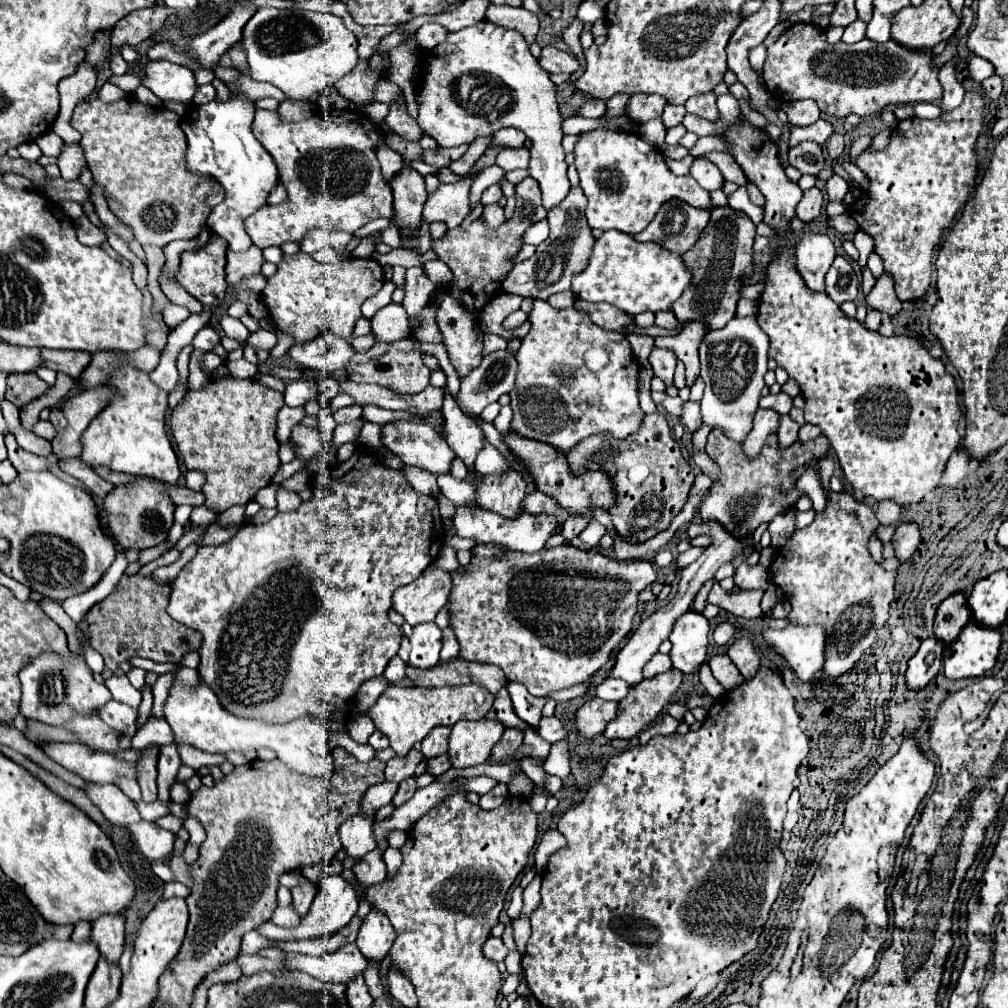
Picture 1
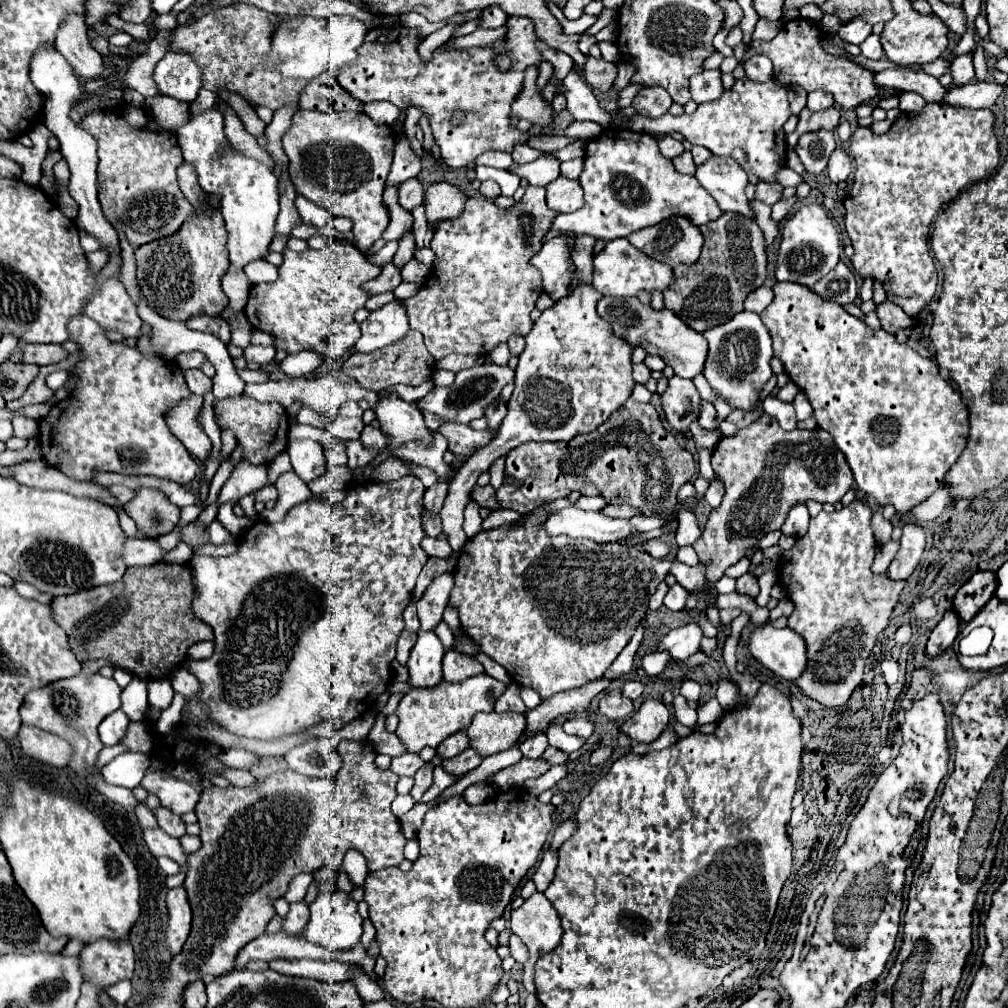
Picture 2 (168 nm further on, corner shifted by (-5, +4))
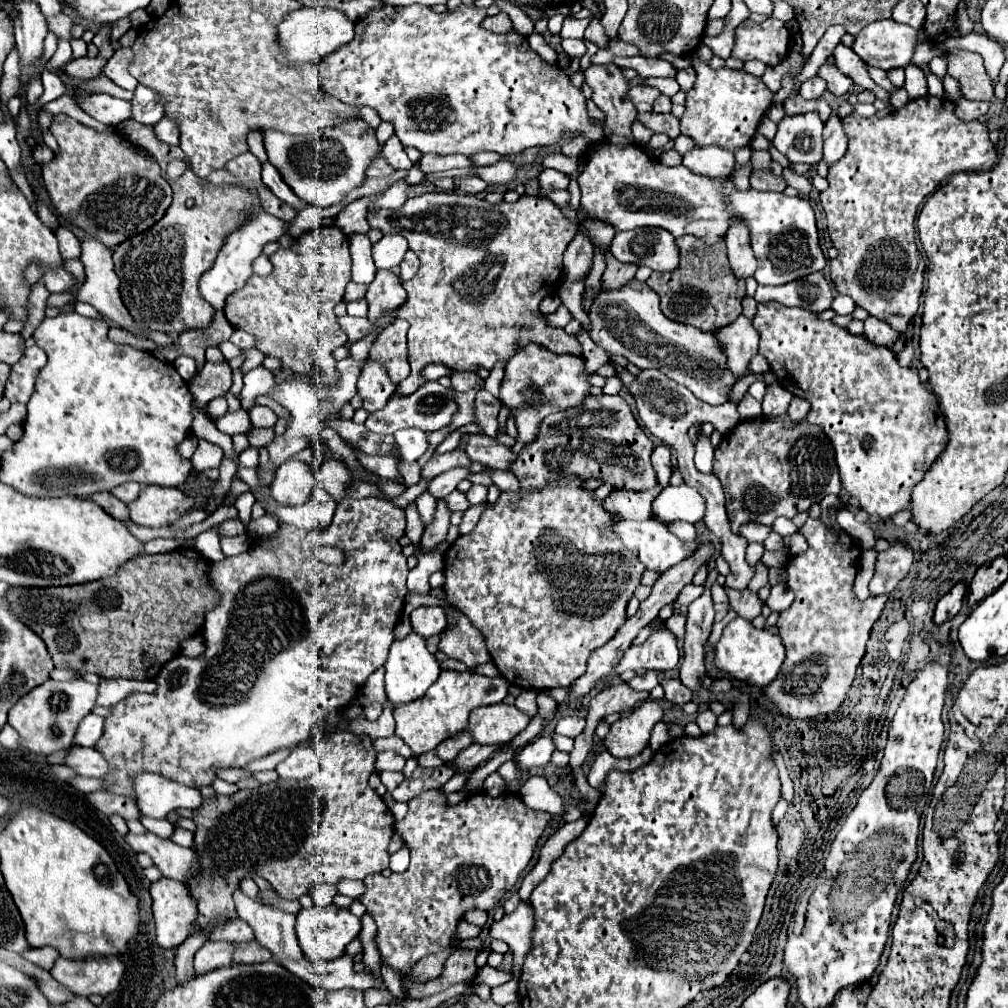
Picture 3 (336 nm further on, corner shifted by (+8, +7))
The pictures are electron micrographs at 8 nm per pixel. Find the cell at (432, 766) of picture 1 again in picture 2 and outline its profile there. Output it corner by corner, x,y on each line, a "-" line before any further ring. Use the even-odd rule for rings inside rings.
467,748
463,754
455,756
455,758
447,758
443,760
441,768
447,772
447,774
453,774
457,778
463,778
467,772
471,772
473,768
477,768
481,764
483,758
477,756
477,752
473,748

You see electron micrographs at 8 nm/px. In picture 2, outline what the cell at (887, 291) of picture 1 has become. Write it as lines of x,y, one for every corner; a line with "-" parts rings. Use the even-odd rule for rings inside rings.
885,300
881,306
877,306
877,316
881,320
881,328
891,334
897,334
899,330
909,328
913,324
913,320
897,304
891,304
889,300

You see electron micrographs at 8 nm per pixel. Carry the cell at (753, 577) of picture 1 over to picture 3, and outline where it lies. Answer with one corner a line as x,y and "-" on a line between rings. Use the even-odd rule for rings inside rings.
726,587
726,595
728,595
728,599
730,599
730,607
732,607
740,617
752,621
756,615
760,615
762,603
760,603
760,599
758,599
756,593
752,593
752,591
748,591
748,589
738,591
738,589
728,589
728,587

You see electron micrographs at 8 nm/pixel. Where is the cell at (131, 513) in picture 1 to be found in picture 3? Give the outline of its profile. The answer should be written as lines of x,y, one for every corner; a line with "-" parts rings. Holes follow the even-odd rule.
144,485
138,499
128,505
130,519
144,527
162,527
176,521
182,513
194,505
192,497
180,489
168,489
160,485

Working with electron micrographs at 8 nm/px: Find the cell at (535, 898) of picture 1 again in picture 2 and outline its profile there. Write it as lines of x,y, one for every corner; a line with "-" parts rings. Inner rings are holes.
535,892
529,900
523,902
521,908
513,910
513,914
511,914
511,932
517,934
523,940
523,944
529,948
529,960
523,964
523,988
527,992
535,992
535,984
533,984
533,978
535,978
535,962
543,954
551,952
559,944
559,940
563,936
563,928
561,928
559,914
551,906
551,902
545,898
545,894

